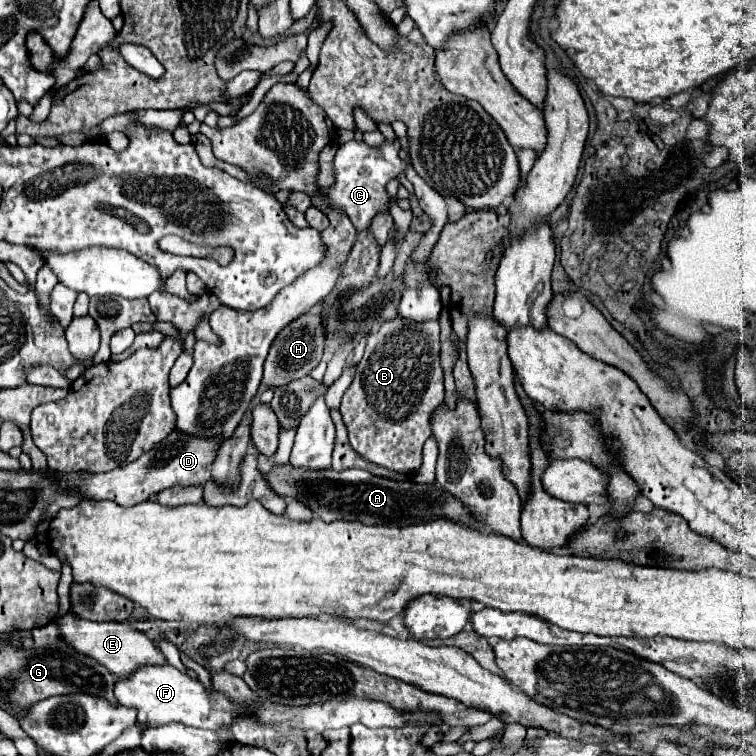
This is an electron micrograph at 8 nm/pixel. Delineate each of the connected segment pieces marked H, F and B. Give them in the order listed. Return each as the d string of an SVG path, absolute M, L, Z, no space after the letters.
M314 306L304 316L300 316L300 320L294 320L288 328L284 328L280 332L280 336L276 336L276 340L268 352L268 360L264 364L264 378L262 378L264 386L276 388L276 386L288 384L288 380L302 378L302 376L310 374L312 368L318 366L318 362L322 358L322 350L324 350L324 328L320 328L318 318L320 318L320 308Z
M170 664L162 666L140 666L132 676L118 678L114 684L114 694L120 704L136 708L138 720L142 724L168 724L168 722L182 722L186 726L202 728L202 730L216 730L222 724L230 726L232 716L238 712L236 704L232 704L220 692L206 692L198 680L192 680L188 674L172 668Z
M396 318L368 336L358 372L340 404L348 440L366 460L402 474L410 474L420 466L422 446L432 436L432 408L444 400L438 334L436 320L418 324Z

